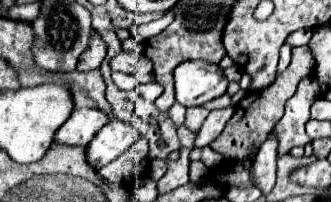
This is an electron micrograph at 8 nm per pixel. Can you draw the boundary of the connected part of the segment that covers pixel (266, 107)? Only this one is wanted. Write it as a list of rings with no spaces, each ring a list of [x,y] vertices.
[[[300,46],[300,48],[292,48],[292,62],[286,68],[286,72],[282,72],[274,84],[266,86],[264,90],[254,90],[248,92],[236,106],[234,116],[230,118],[230,122],[226,124],[226,128],[222,130],[222,134],[210,142],[210,148],[220,152],[226,160],[242,160],[242,156],[246,158],[248,152],[254,148],[254,144],[262,144],[266,140],[266,136],[270,134],[270,130],[274,128],[274,124],[282,118],[284,112],[284,104],[286,100],[296,92],[296,86],[302,78],[306,78],[310,72],[314,70],[314,56],[310,52],[308,46]]]

